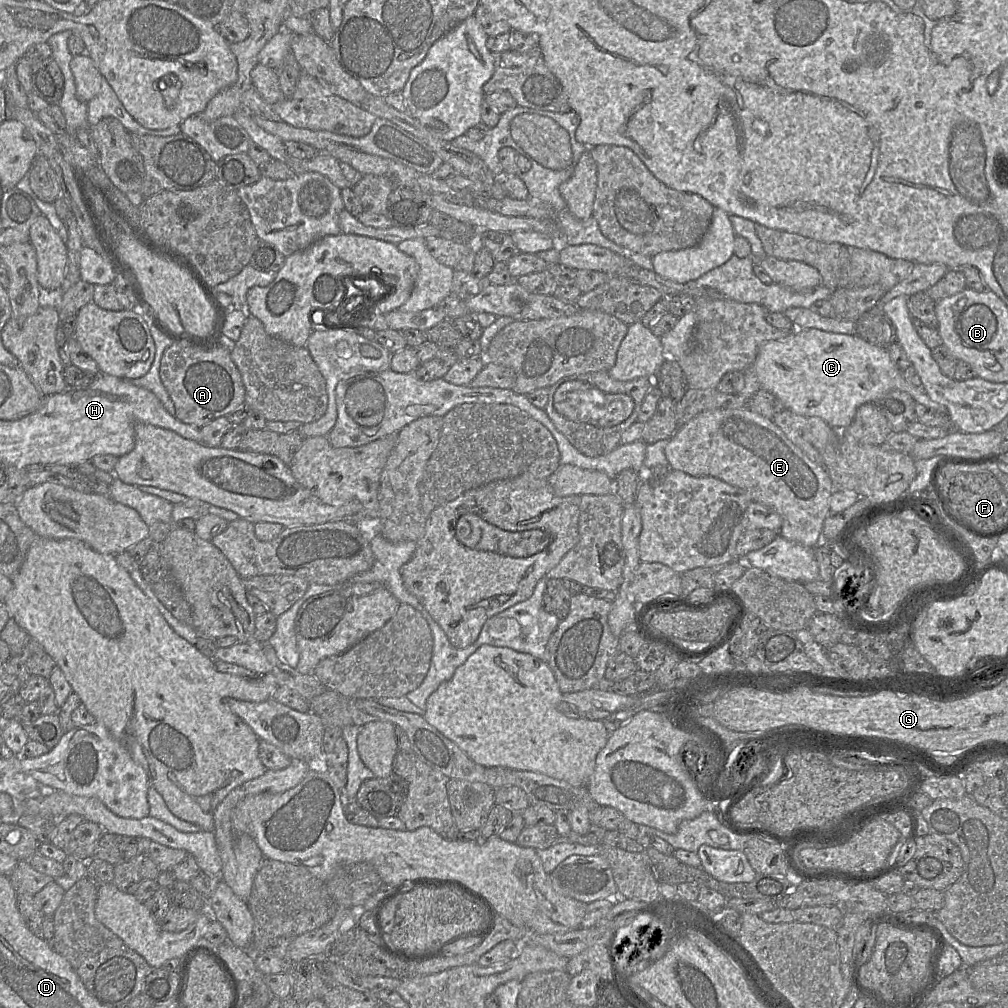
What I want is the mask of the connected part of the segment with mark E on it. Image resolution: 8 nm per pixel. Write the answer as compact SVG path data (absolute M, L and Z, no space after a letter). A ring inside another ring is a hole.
M749 408L705 411L678 427L665 447L665 456L671 470L682 471L694 477L711 476L732 486L750 491L752 500L777 512L782 525L779 535L809 547L822 542L824 520L830 512L829 498L834 484L822 464L812 461L770 419Z

